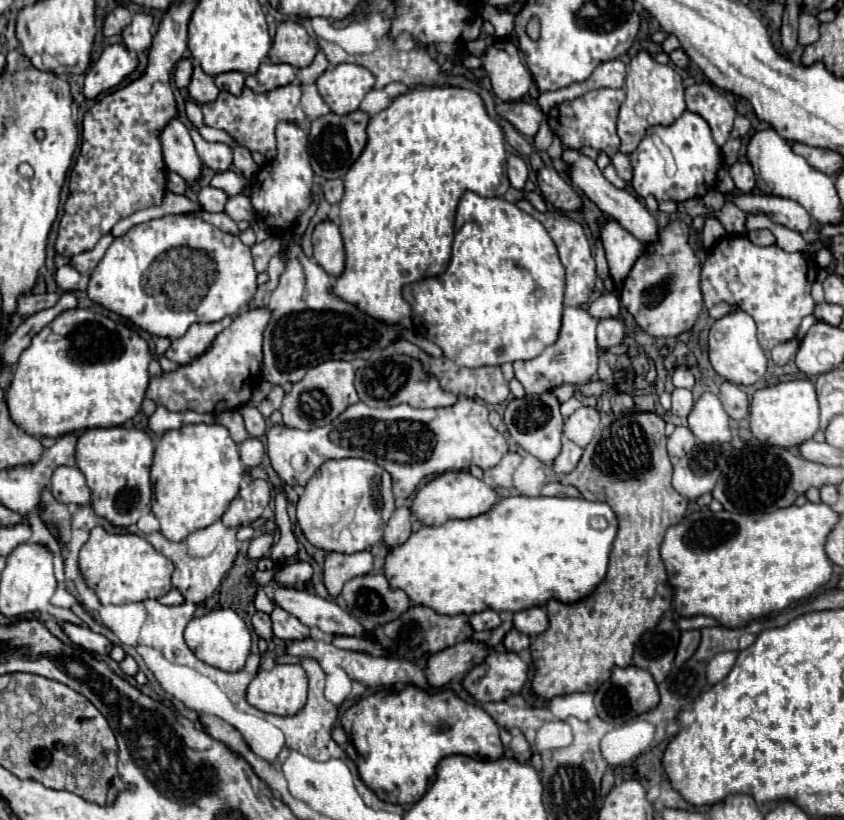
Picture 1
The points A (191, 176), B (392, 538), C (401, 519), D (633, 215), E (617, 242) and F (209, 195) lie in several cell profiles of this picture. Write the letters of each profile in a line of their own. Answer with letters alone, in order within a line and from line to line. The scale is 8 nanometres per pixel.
A
B C
D
E
F

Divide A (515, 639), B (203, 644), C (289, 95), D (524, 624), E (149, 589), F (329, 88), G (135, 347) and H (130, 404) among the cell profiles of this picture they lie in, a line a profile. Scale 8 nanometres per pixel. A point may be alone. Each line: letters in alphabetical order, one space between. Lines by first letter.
A
B
C
D
E
F
G H

